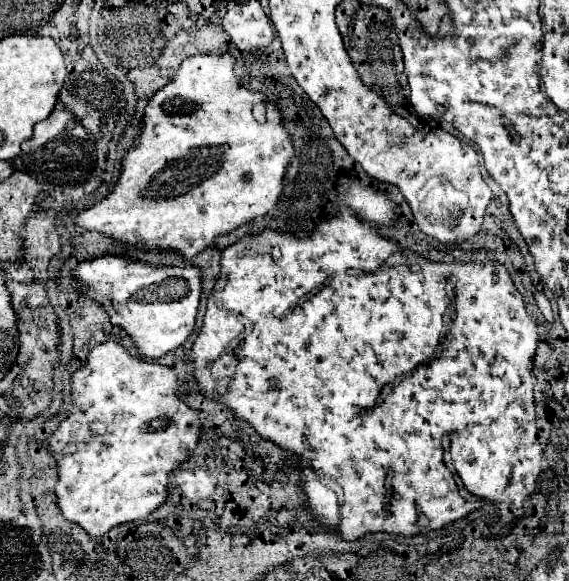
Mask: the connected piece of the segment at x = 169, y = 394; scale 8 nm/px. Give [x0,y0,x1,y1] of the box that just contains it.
[48,341,202,537]

